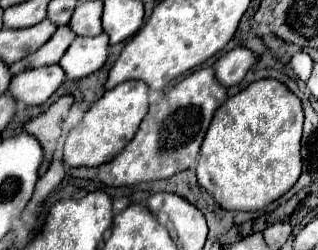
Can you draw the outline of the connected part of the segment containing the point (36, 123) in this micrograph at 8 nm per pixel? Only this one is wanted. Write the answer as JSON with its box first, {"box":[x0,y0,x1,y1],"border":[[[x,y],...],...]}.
{"box":[24,96,74,158],"border":[[[62,96],[62,98],[60,98],[58,102],[54,102],[46,112],[42,112],[40,116],[36,116],[36,118],[32,118],[30,122],[24,124],[24,130],[26,130],[28,134],[32,134],[32,136],[40,142],[40,146],[44,148],[44,154],[46,154],[48,158],[52,156],[52,152],[54,152],[54,148],[56,148],[56,142],[58,142],[60,132],[62,132],[60,122],[62,122],[62,118],[68,114],[72,102],[74,102],[72,96]]]}

